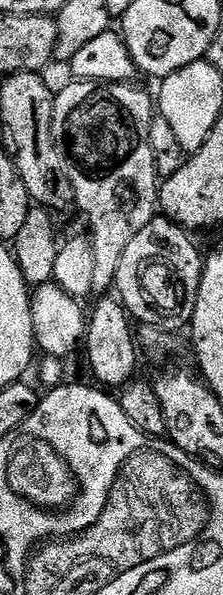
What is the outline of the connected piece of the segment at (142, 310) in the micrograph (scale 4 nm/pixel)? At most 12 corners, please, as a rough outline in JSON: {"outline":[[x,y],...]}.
{"outline":[[156,218],[132,238],[114,283],[139,325],[194,319],[203,253]]}

